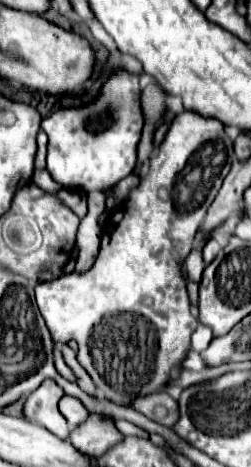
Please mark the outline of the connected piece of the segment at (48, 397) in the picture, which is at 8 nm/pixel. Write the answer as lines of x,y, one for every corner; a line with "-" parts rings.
43,382
37,390
33,390
25,398
23,416
35,424
45,426
57,438
69,442
71,430
57,408
57,402
61,400
61,396
63,396
63,390
59,390
59,386
55,386
55,382

